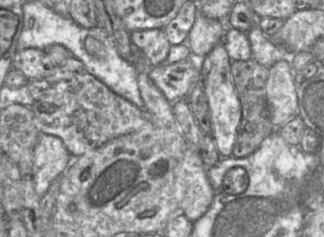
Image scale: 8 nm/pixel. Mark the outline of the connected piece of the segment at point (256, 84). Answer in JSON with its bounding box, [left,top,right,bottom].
[231,58,275,158]

